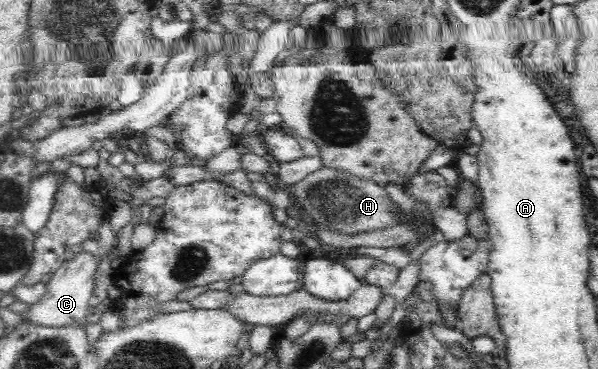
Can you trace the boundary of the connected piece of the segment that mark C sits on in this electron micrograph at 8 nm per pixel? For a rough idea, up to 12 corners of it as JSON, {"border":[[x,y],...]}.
{"border":[[75,250],[22,314],[40,327],[83,327],[98,257]]}

